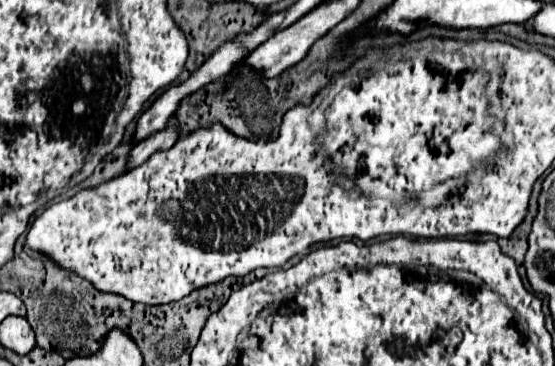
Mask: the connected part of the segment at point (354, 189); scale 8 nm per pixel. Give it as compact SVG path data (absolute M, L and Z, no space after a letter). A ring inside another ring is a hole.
M497 41L497 51L497 59L489 59L489 69L485 70L492 73L497 69L500 72L498 96L504 111L502 121L511 136L504 141L503 147L499 137L487 133L493 123L493 119L487 117L485 99L485 85L489 75L485 71L473 73L471 57L461 59L459 55L437 53L423 59L401 59L393 49L387 51L387 55L385 51L375 49L353 65L353 75L359 75L359 67L375 67L375 77L363 81L355 89L345 87L335 97L333 105L325 109L327 125L319 137L307 123L307 117L315 111L313 105L297 105L287 111L279 139L275 141L247 141L231 135L221 125L199 129L187 139L175 143L169 151L155 153L145 165L133 169L131 173L105 181L95 189L83 189L75 197L47 207L33 221L25 245L35 253L43 253L59 269L77 273L77 277L83 277L101 293L123 295L129 301L143 305L163 305L179 301L193 289L219 283L229 275L247 275L257 267L281 267L293 255L309 253L309 245L339 237L359 237L363 241L381 235L413 235L437 239L467 233L491 233L497 237L509 237L527 213L527 199L531 191L523 195L523 201L461 201L463 197L469 197L471 189L477 189L471 183L465 183L465 189L453 203L445 199L435 209L403 209L403 205L409 203L405 201L405 195L411 197L413 191L427 191L437 181L445 181L451 175L461 175L461 179L465 179L469 173L473 173L475 163L487 165L487 161L493 159L499 149L501 151L495 163L489 163L489 171L481 177L481 181L497 181L507 167L527 165L527 151L533 151L531 125L527 125L527 103L533 103L533 87L527 91L525 85L523 93L529 93L525 99L513 99L515 91L511 91L511 85L535 81L535 51L521 51L502 41ZM255 155L257 189L285 189L281 185L289 185L291 201L295 201L295 209L291 209L291 213L283 213L283 217L263 217L263 209L259 209L259 217L255 217ZM331 157L339 167L343 167L343 181L337 179L335 169L339 167ZM355 181L369 181L369 193L361 191Z

